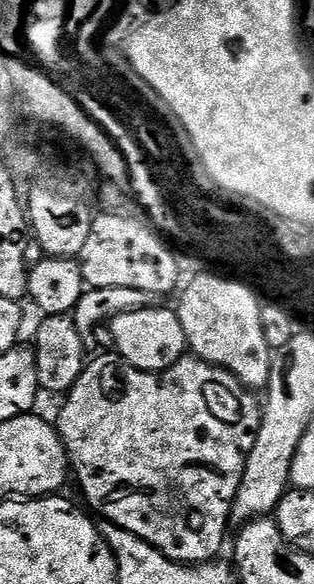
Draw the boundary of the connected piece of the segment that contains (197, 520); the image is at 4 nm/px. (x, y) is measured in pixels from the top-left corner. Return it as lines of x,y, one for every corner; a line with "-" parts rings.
96,354
84,366
81,377
77,377
74,386
62,400
63,408
59,411
59,423
57,422
57,430
59,436
63,438
74,478
75,475
79,478
79,487
83,490
84,497
87,498
86,506
96,516
107,519
121,529
141,537
175,563
198,565
218,560
219,550
222,549
223,542
227,539
227,527
229,528
231,523
231,506
237,497
237,489
245,473
247,458
253,449
253,441
257,437
263,420
263,408
260,400
258,398
255,400
255,395
256,392
246,387
233,373
229,373
224,367
214,367
212,363
207,363
203,359
184,357
177,361
177,365
164,371
142,371
119,358
118,354

